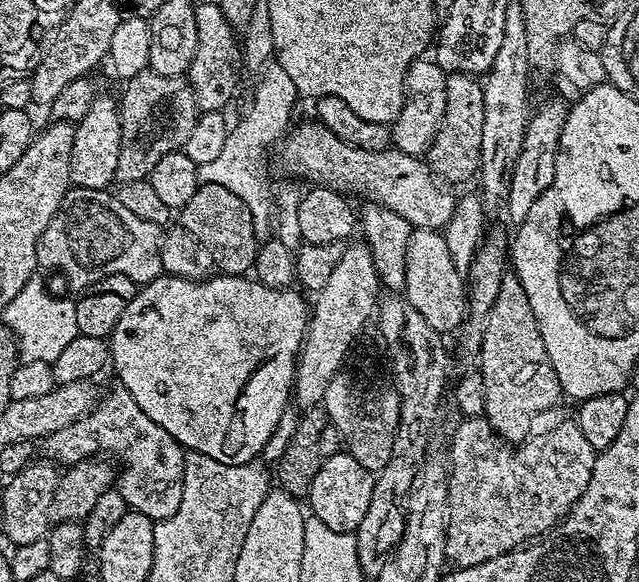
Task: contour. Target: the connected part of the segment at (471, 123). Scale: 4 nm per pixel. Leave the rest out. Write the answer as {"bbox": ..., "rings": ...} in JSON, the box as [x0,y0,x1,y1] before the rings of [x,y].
{"bbox":[424,74,484,184],"rings":[[[447,74],[444,112],[446,115],[438,126],[434,143],[424,158],[439,179],[450,184],[466,182],[479,173],[482,164],[480,139],[484,133],[484,92],[481,81],[472,74]]]}

